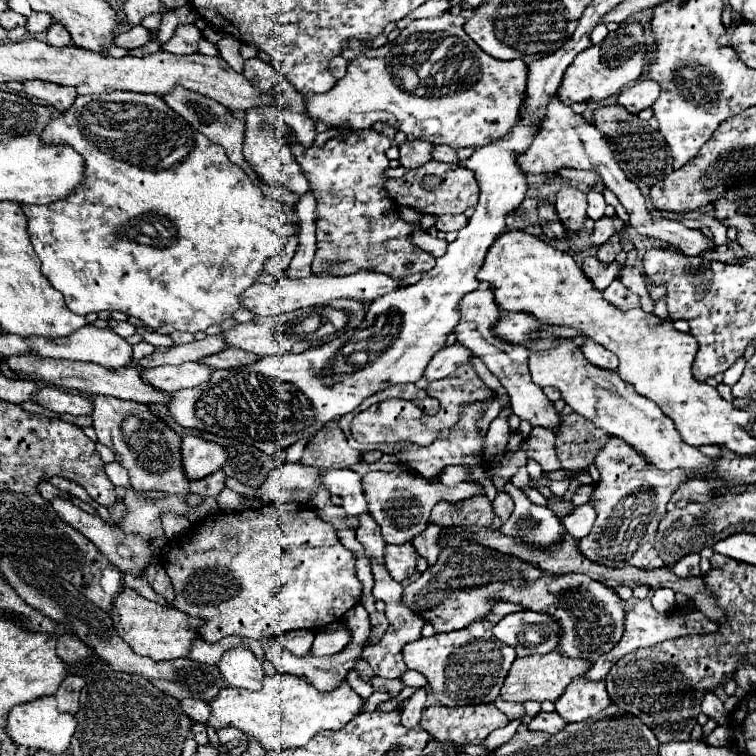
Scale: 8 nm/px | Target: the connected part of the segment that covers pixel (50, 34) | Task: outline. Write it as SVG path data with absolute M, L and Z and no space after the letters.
M55 22L47 30L47 44L51 44L51 46L69 46L71 44L71 36L61 24Z

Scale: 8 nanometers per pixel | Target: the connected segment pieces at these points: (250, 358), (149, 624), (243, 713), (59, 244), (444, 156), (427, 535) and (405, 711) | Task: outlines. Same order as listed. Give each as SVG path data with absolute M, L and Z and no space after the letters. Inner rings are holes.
M225 348L213 356L203 358L205 364L211 364L213 368L237 368L237 366L247 366L253 364L255 360L259 360L261 356L245 352L241 348Z
M125 588L115 598L115 612L113 612L113 622L119 632L119 636L141 656L149 656L153 660L175 660L175 658L185 658L191 652L193 640L199 636L199 628L205 624L203 618L191 618L185 612L173 608L173 606L163 606L157 602L151 602L133 588Z
M273 674L265 676L263 688L257 692L245 688L223 688L217 698L211 700L209 726L215 730L235 726L259 740L265 750L299 748L321 730L343 728L355 714L361 712L363 704L365 700L345 680L329 692L321 692L303 676Z
M111 92L111 94L103 94L103 96L95 96L95 94L87 94L87 96L77 96L75 104L55 116L49 124L49 128L43 132L43 140L45 142L59 142L59 144L71 144L75 150L79 150L79 154L85 158L87 162L87 172L85 176L91 176L87 180L83 180L83 184L65 200L47 204L43 208L35 208L35 206L21 206L25 216L29 218L29 236L33 242L33 248L37 252L37 256L41 258L41 272L49 278L49 282L65 296L67 308L75 314L89 314L89 312L101 312L101 310L119 310L127 316L135 316L139 320L143 320L147 326L155 328L155 332L159 334L169 334L173 330L185 330L185 332L203 332L207 330L211 324L221 324L223 320L231 318L241 306L241 294L255 284L255 280L263 273L263 266L271 256L275 256L279 252L279 248L285 246L287 236L297 232L295 220L291 220L291 216L295 216L293 210L287 210L285 204L279 204L279 200L271 200L269 196L265 196L255 184L251 184L251 180L247 180L247 174L229 162L229 158L225 156L223 148L219 144L209 142L201 132L197 132L191 124L187 124L179 114L175 114L159 96L155 94L137 94L137 92ZM127 222L147 222L155 228L155 236L151 238L151 244L139 244L133 240L127 240L125 236L119 234L121 226Z
M433 146L433 158L443 160L443 162L457 162L455 150L451 150L447 146Z
M429 524L427 530L423 530L419 536L413 538L413 546L415 550L429 560L429 564L433 564L439 556L439 546L437 546L437 536L439 536L439 526L437 524Z
M415 688L415 694L409 696L407 700L403 700L401 704L401 716L403 716L403 724L409 726L417 726L421 720L421 712L425 708L425 700L427 700L427 692L425 688Z

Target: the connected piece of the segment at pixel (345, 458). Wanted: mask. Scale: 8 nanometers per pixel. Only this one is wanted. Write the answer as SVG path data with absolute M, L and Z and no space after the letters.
M341 428L317 432L315 436L311 436L301 458L301 464L315 466L319 470L349 468L359 462L363 462L363 454L347 444Z

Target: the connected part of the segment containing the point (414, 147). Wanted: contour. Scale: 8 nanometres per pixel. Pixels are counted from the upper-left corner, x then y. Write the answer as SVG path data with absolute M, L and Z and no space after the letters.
M415 139L413 142L405 142L399 146L400 165L410 170L425 164L431 158L431 144L423 142L421 139Z

